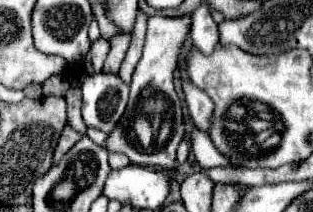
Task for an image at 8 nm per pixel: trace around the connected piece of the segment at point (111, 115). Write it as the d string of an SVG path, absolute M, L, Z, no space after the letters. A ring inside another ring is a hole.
M97 72L83 80L81 90L85 124L103 132L113 130L115 122L119 122L125 112L129 86L119 78L119 74Z

